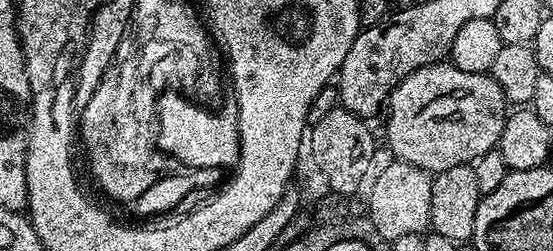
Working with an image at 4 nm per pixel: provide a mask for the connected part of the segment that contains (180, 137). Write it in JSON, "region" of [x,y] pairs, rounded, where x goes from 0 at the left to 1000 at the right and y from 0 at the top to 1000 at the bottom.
{"region":[[[304,355],[284,394],[282,494],[284,590],[329,641],[338,669],[409,673],[423,665],[434,637],[434,466],[425,430],[412,430],[405,458],[387,450],[335,375]]]}

